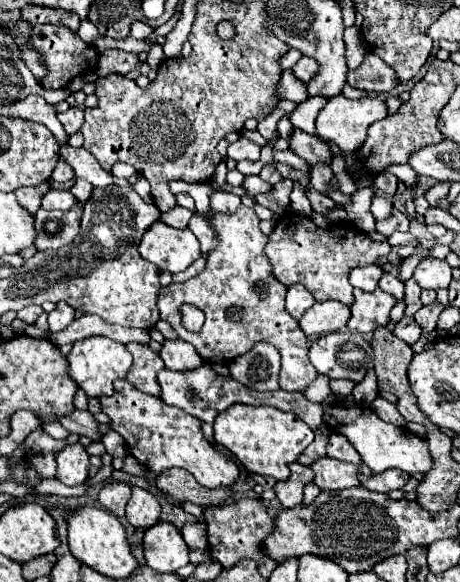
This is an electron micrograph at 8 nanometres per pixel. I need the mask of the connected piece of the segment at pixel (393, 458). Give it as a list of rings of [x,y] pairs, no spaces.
[[[317,375],[317,379],[303,389],[303,395],[313,401],[313,403],[321,403],[323,405],[323,421],[325,425],[329,425],[331,431],[341,433],[353,447],[355,451],[361,455],[363,463],[373,471],[373,473],[383,473],[387,469],[401,469],[409,475],[413,473],[427,473],[431,469],[431,455],[427,449],[427,441],[415,433],[411,433],[405,427],[395,427],[391,423],[385,423],[377,417],[377,413],[371,407],[345,407],[343,401],[327,401],[327,397],[331,395],[331,387],[329,387],[329,377]]]

